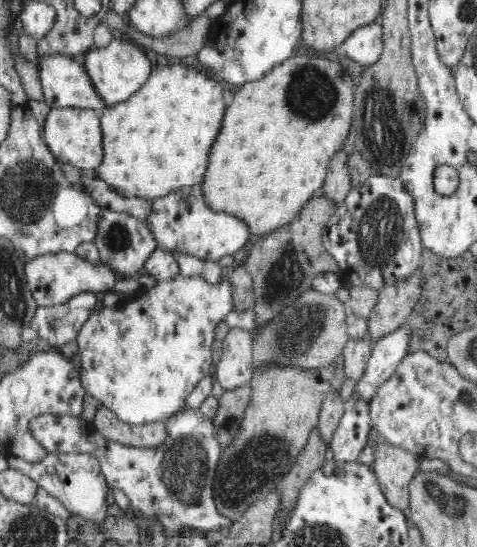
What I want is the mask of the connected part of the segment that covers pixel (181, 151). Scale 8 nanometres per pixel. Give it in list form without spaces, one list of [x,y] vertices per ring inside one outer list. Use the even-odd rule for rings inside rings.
[[[187,64],[155,69],[130,99],[100,113],[104,158],[95,172],[125,197],[154,200],[178,188],[201,184],[225,113],[219,81]]]

